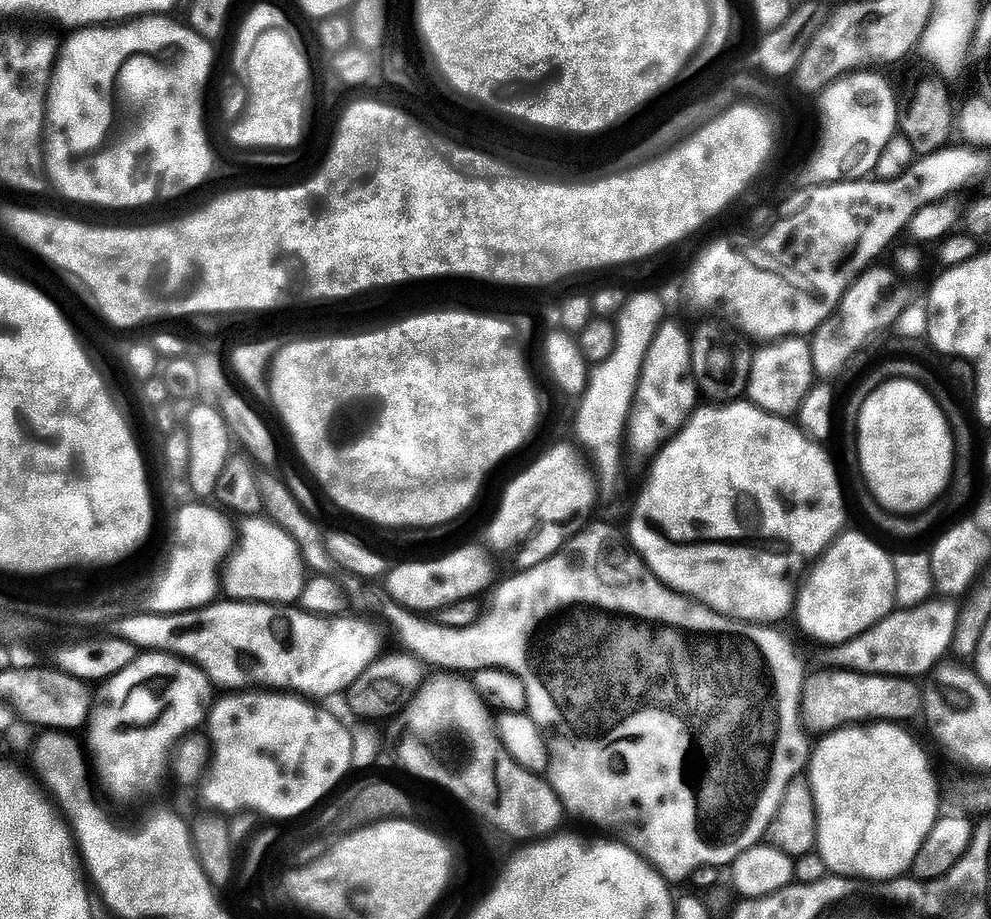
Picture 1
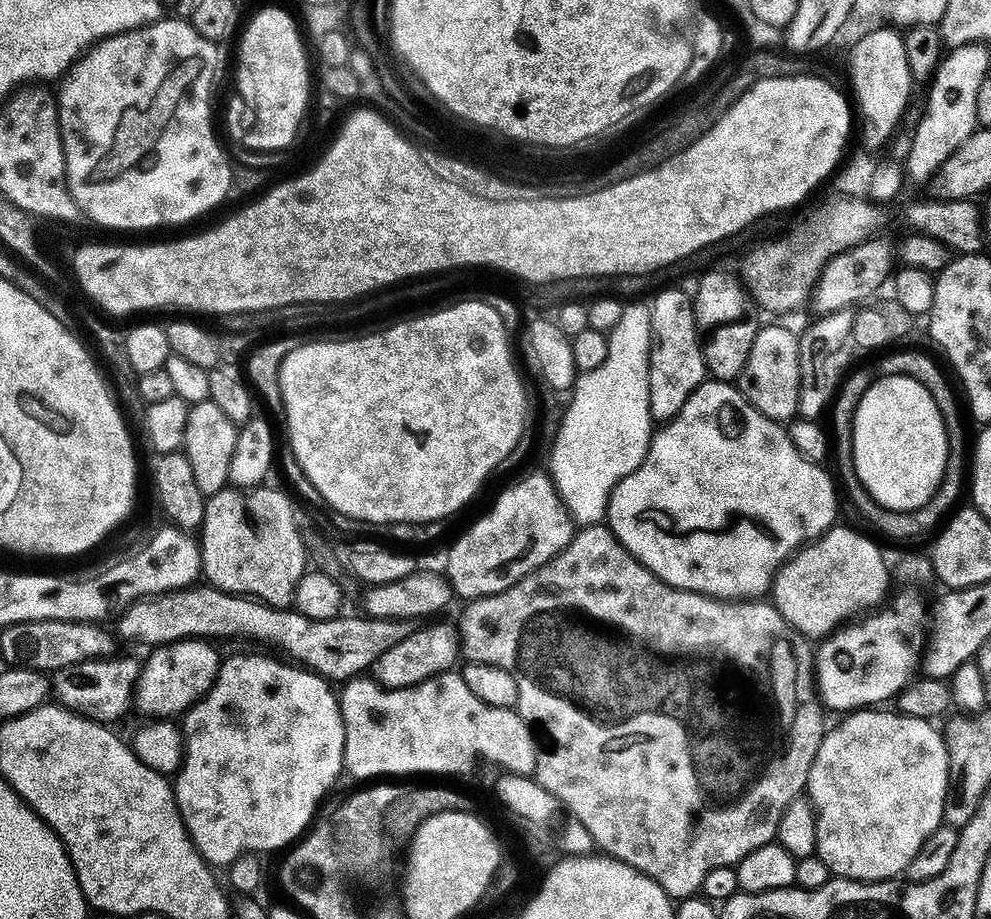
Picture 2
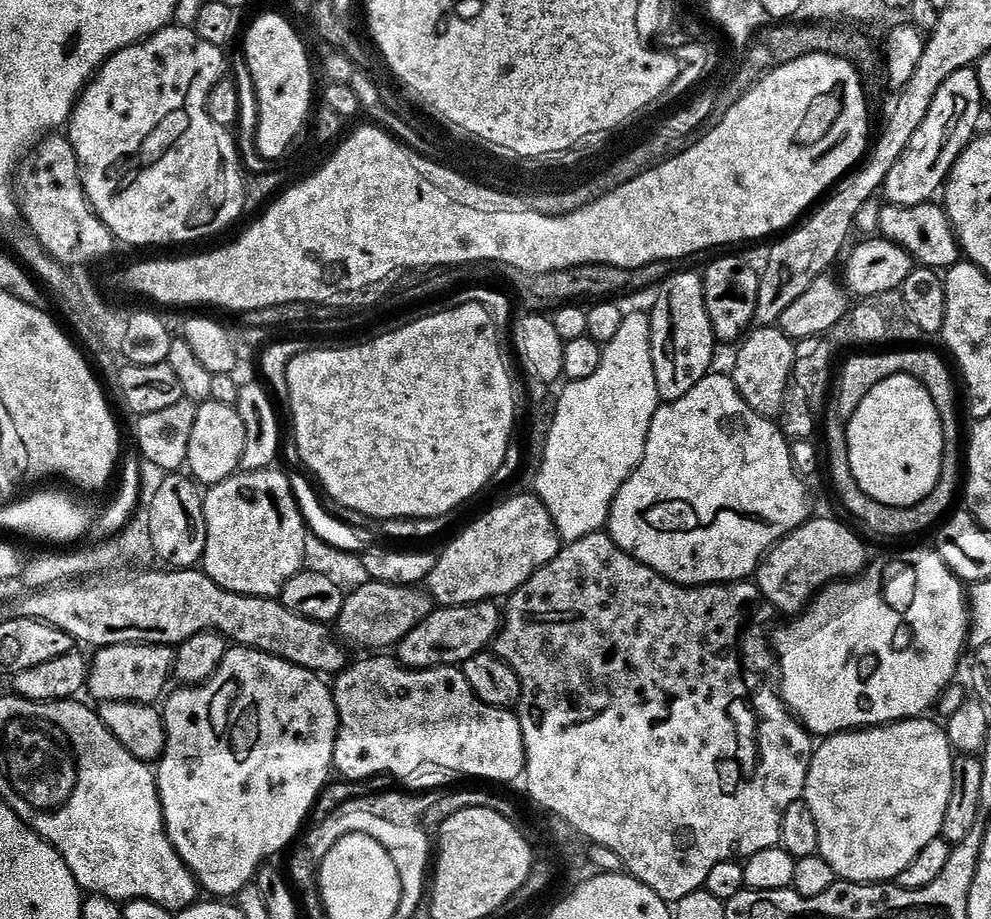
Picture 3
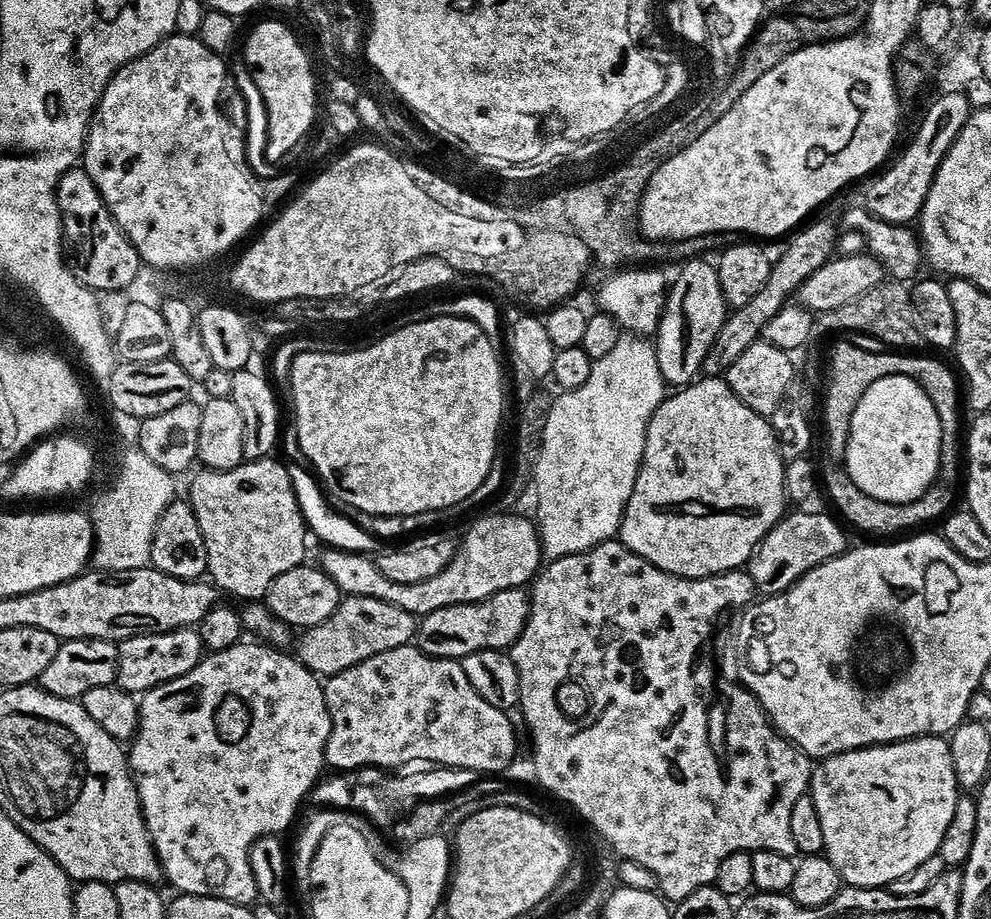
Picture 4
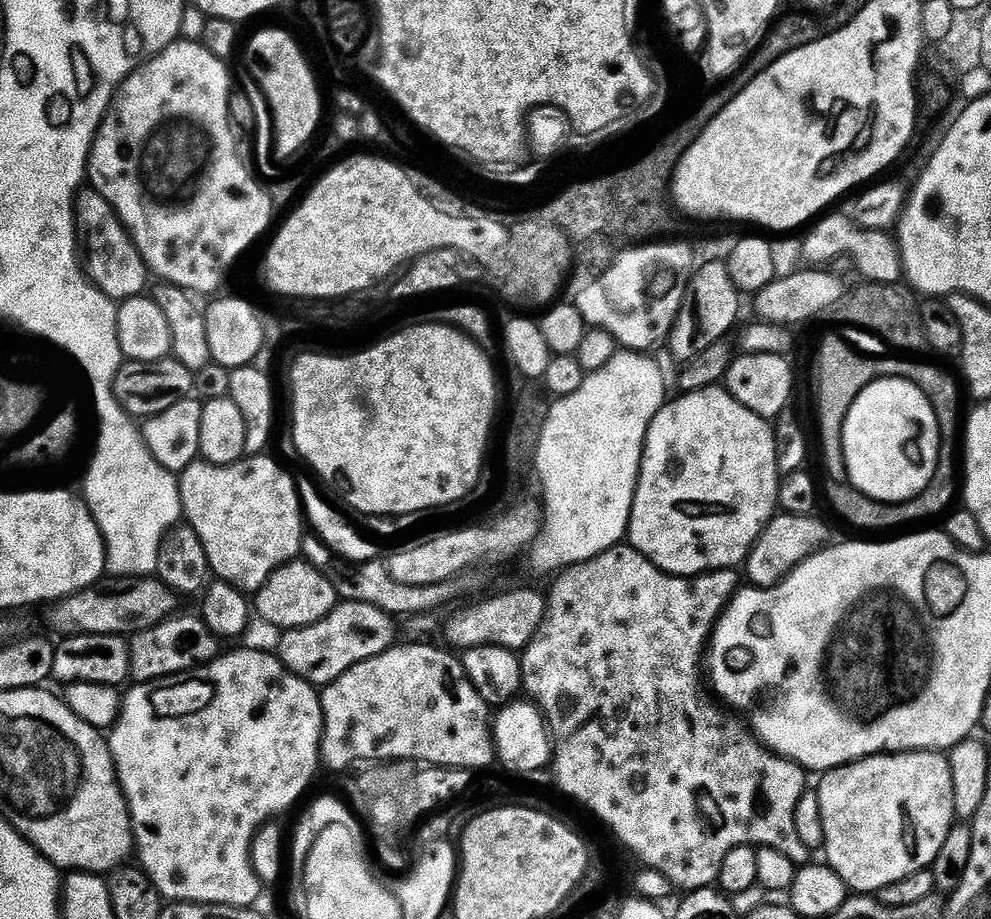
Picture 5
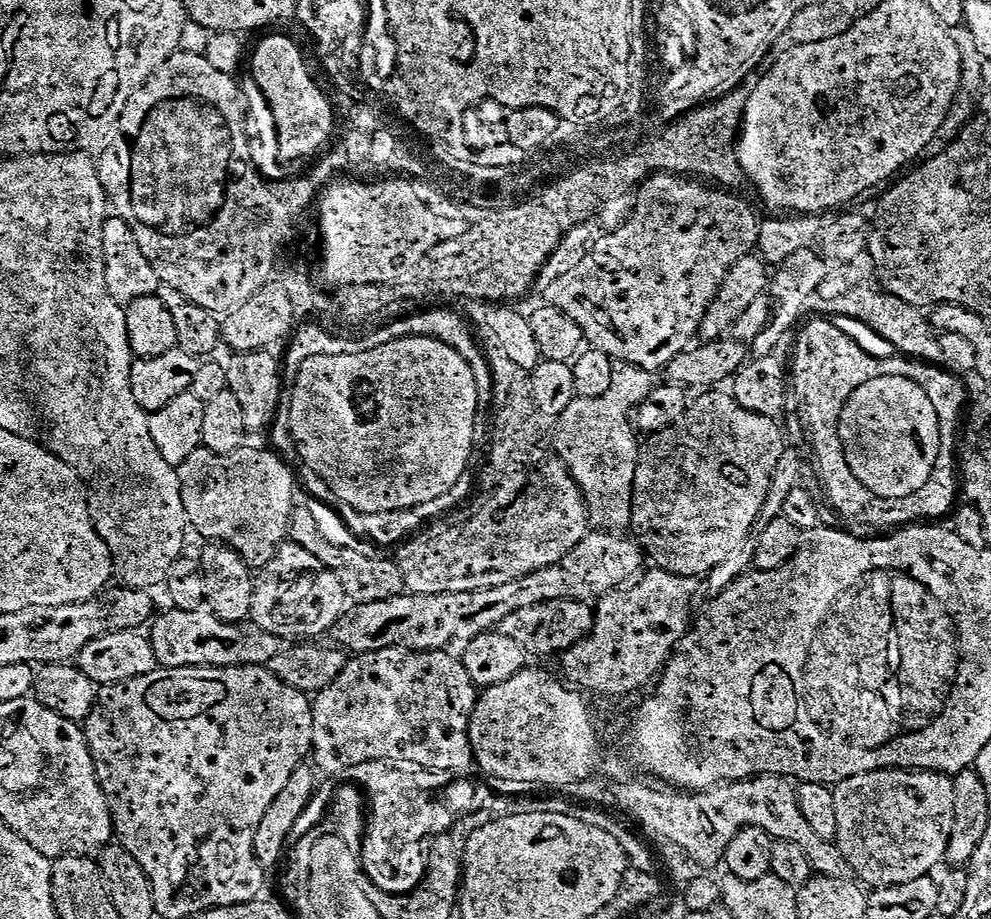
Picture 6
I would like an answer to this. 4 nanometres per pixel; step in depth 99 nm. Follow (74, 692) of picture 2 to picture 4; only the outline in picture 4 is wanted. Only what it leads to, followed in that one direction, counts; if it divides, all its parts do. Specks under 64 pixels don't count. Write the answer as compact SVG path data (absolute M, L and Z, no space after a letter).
M183 628L166 634L146 634L129 640L119 641L120 657L118 658L118 687L123 692L143 694L190 674L200 665L206 655L206 649L199 631L196 628Z

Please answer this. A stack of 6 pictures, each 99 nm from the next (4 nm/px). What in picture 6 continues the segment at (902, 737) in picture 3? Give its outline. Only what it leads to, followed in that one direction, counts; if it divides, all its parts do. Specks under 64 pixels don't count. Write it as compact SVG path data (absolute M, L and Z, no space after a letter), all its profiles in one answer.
M919 770L865 772L863 776L835 785L834 811L838 828L834 843L842 850L846 862L850 862L855 879L865 885L881 888L898 882L914 882L914 878L935 873L941 867L948 853L948 825L953 810L954 790L945 773Z

